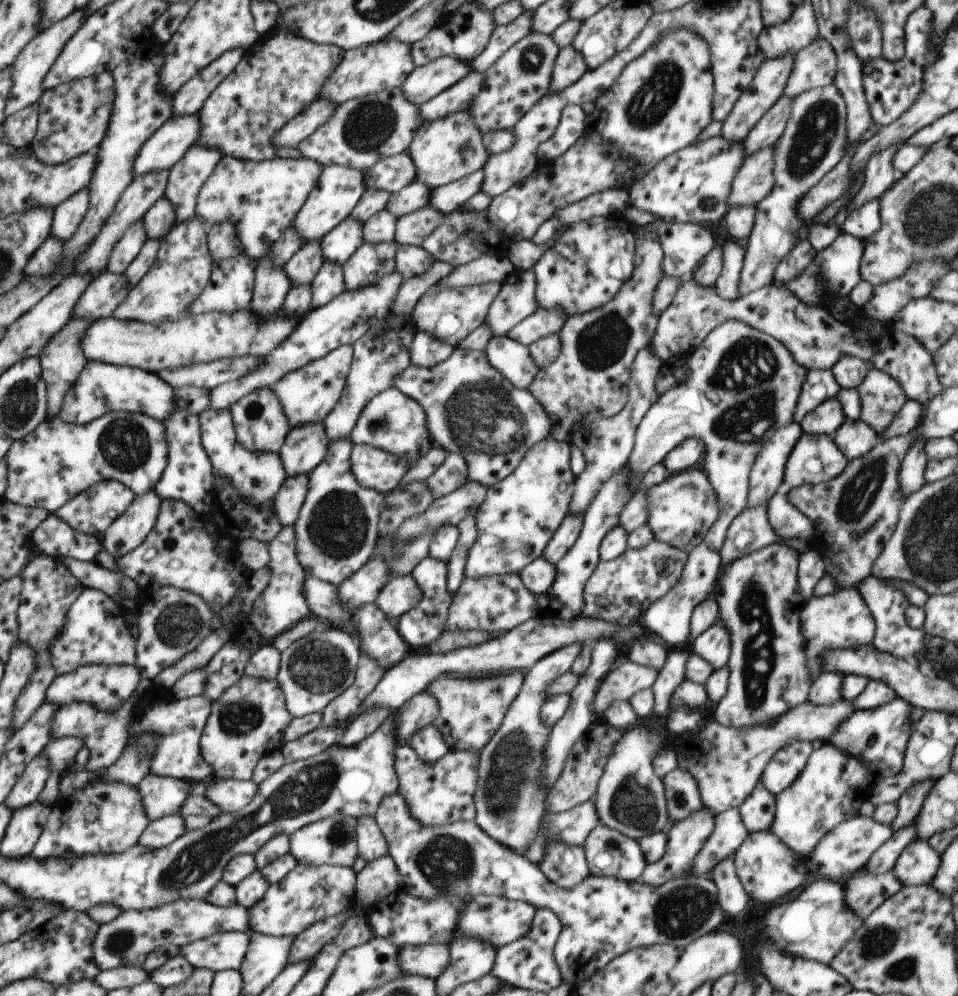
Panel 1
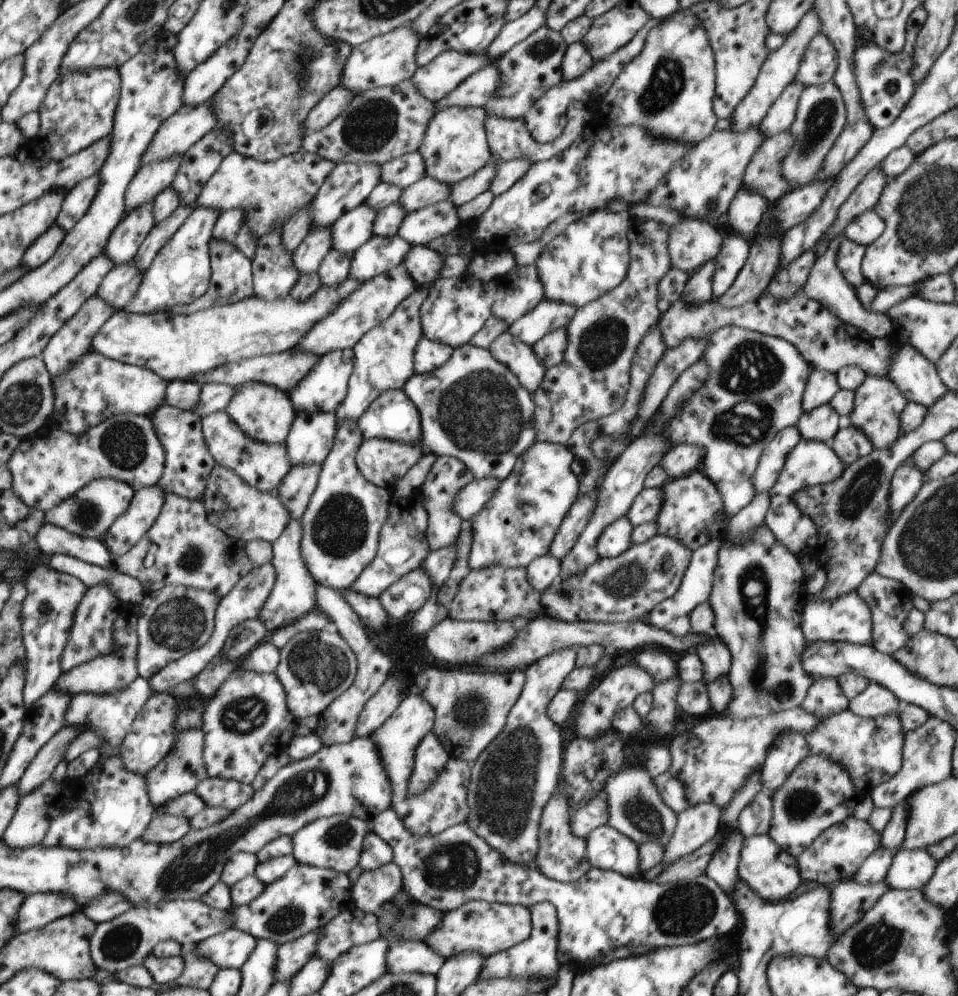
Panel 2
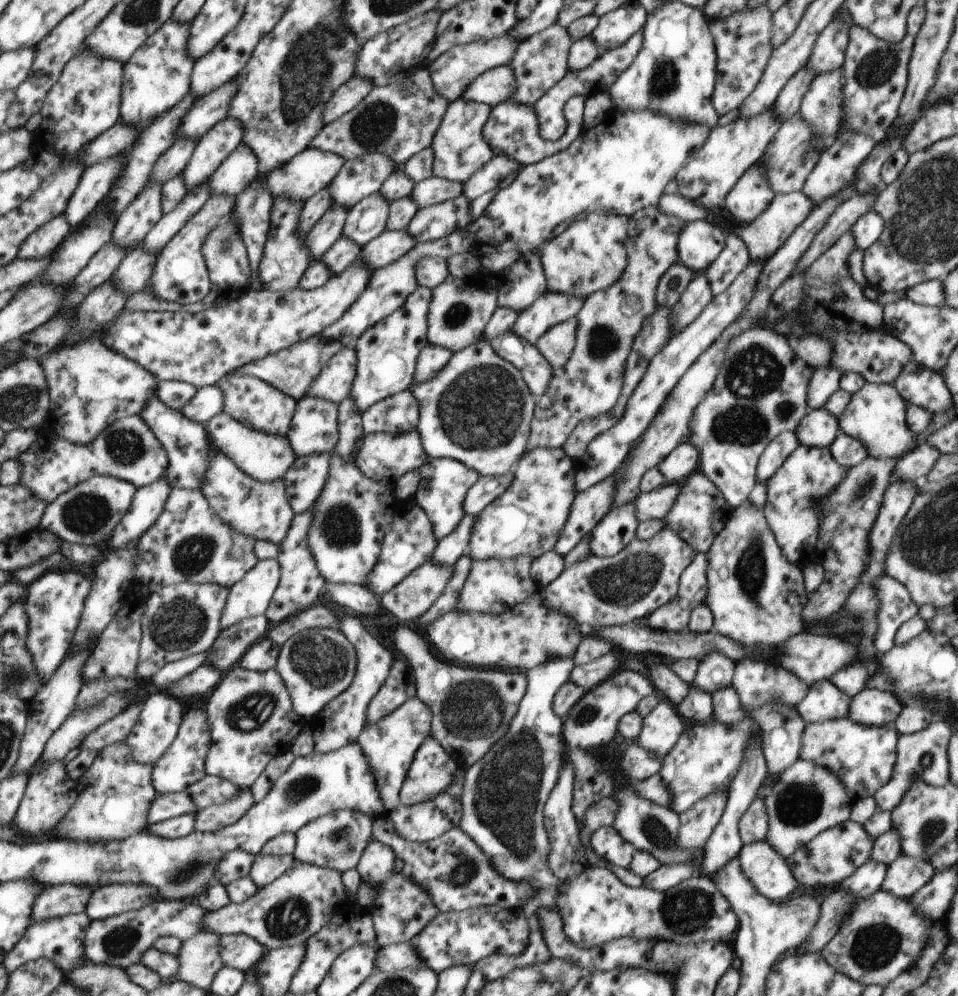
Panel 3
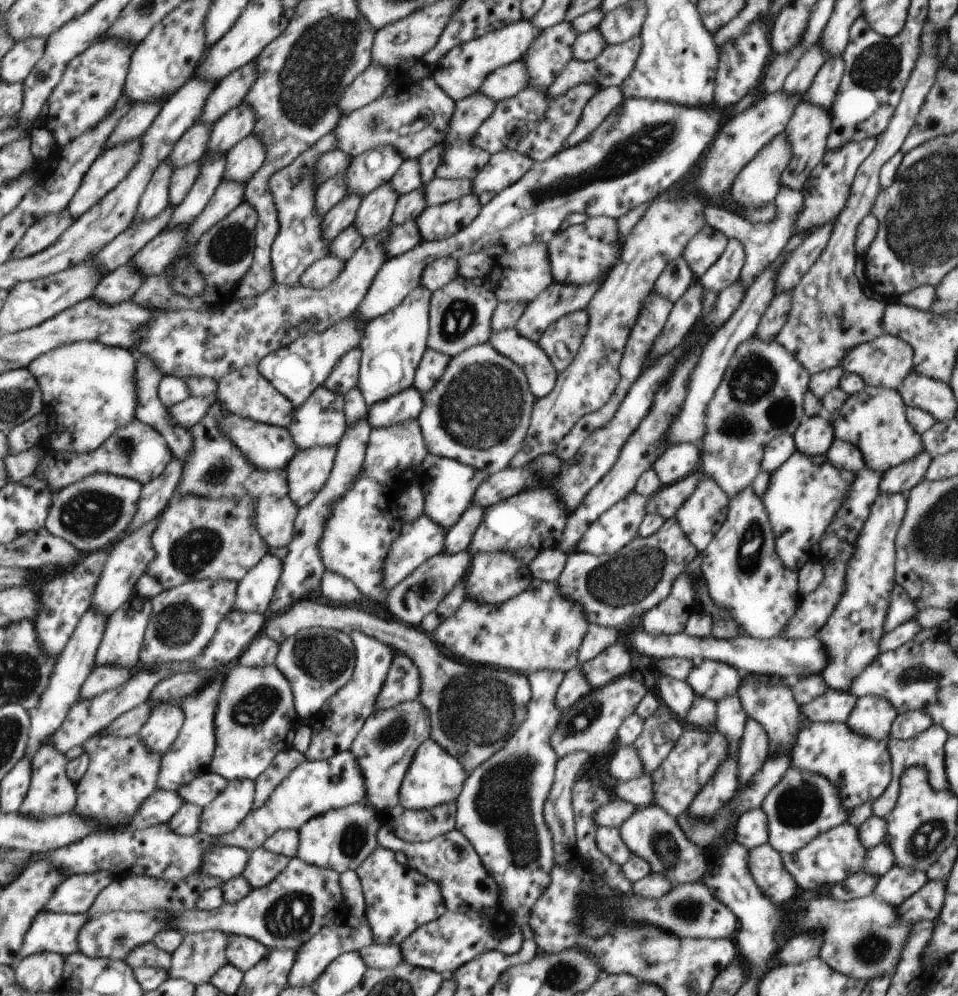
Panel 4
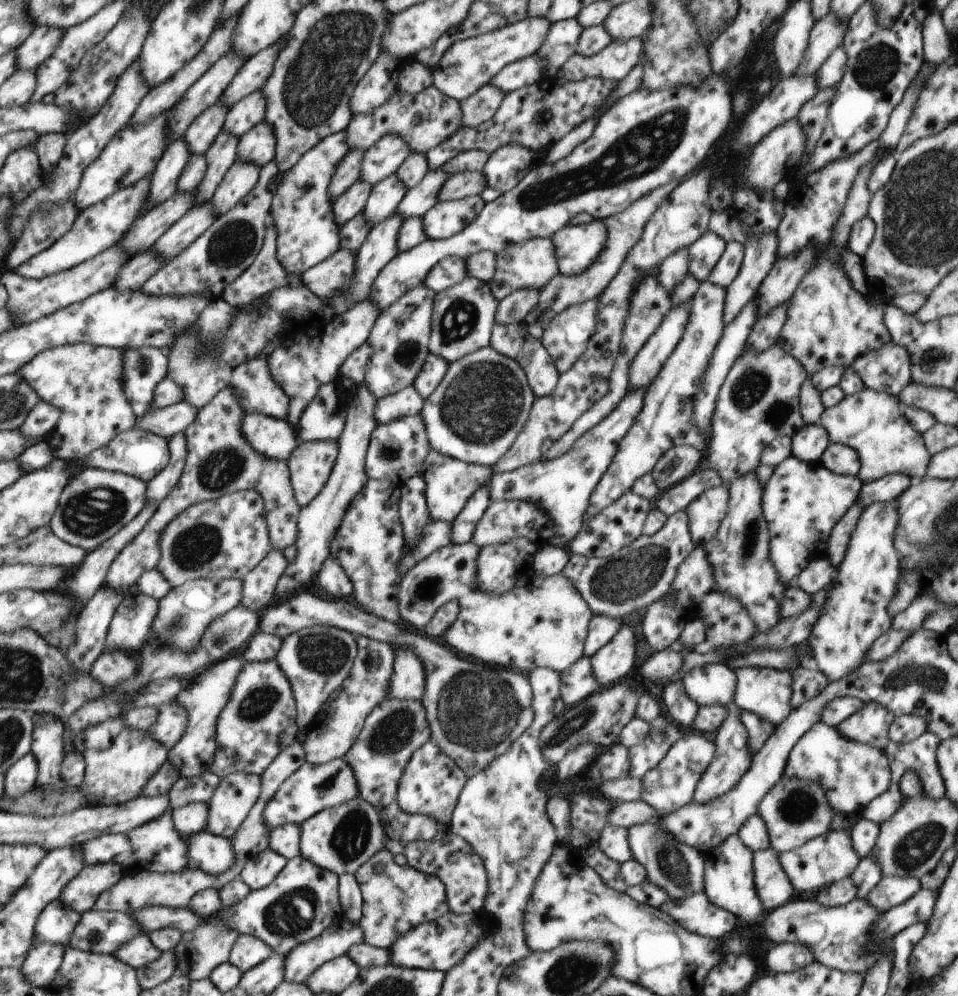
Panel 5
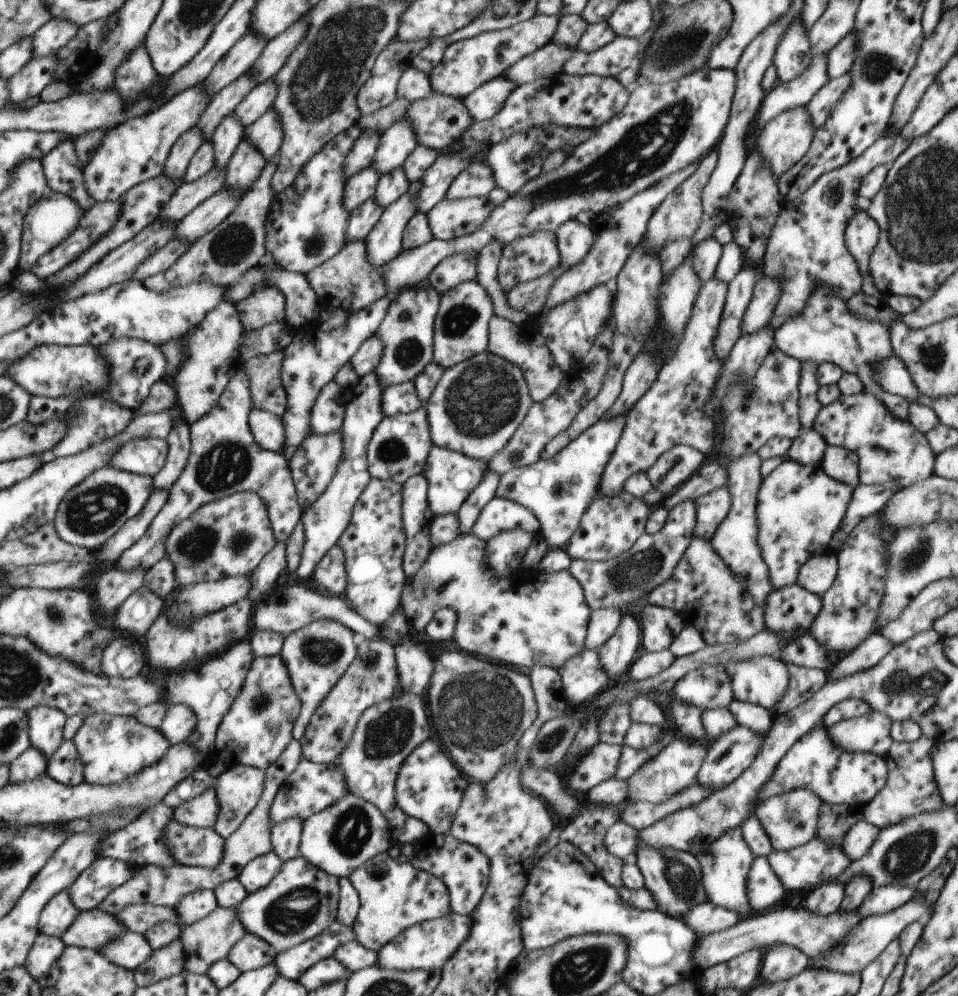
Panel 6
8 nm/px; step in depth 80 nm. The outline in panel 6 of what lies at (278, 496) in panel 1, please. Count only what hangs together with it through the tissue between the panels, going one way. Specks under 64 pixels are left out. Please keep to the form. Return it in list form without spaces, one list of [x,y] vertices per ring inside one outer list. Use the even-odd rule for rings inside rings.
[[[340,431],[328,434],[328,436],[311,434],[300,444],[300,448],[294,452],[294,456],[289,461],[289,468],[302,510],[306,506],[313,504],[320,494],[324,493],[324,490],[330,484],[330,480],[336,474],[338,464],[342,460],[342,452],[342,436]]]

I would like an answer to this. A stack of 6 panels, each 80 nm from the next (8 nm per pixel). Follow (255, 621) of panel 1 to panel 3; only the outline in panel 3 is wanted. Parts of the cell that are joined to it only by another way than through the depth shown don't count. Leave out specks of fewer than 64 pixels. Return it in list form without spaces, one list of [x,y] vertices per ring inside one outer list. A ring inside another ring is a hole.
[[[312,507],[304,513],[296,513],[290,529],[286,534],[286,538],[278,544],[280,552],[276,556],[276,560],[280,566],[280,579],[278,587],[270,600],[268,610],[266,610],[265,618],[269,626],[278,626],[280,622],[294,618],[298,612],[314,606],[321,602],[326,594],[325,580],[320,576],[316,564],[312,560],[310,548],[308,548],[308,528],[312,522]]]

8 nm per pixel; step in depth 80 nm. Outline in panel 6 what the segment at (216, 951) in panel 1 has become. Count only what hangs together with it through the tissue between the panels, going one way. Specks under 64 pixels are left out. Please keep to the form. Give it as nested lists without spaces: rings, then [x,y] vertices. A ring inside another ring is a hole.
[[[247,933],[229,951],[227,960],[236,966],[240,973],[244,973],[275,961],[277,953],[268,942],[258,936]]]

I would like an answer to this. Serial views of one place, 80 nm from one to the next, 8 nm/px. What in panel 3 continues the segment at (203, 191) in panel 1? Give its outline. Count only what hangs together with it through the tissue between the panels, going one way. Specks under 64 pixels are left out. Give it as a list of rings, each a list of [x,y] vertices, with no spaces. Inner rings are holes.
[[[241,143],[210,178],[210,198],[216,194],[234,198],[236,201],[236,196],[240,192],[246,192],[246,188],[254,178],[258,178],[258,174],[260,170],[254,152]],[[306,148],[288,160],[286,164],[270,170],[270,174],[262,180],[266,180],[264,186],[272,194],[272,200],[276,200],[278,196],[286,196],[288,200],[296,200],[296,202],[304,204],[306,200],[316,195],[316,192],[322,191],[334,180],[334,176],[340,172],[344,162],[347,161],[342,156],[336,156],[334,152],[322,152],[322,150]]]

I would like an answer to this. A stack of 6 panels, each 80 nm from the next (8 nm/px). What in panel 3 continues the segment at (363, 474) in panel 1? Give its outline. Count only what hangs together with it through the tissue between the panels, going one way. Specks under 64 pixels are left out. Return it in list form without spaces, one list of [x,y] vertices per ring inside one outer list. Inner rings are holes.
[[[417,430],[400,434],[378,432],[363,437],[362,445],[356,454],[355,464],[357,468],[370,480],[382,483],[385,486],[394,488],[395,483],[407,474],[420,469],[428,458],[421,444],[420,434]]]

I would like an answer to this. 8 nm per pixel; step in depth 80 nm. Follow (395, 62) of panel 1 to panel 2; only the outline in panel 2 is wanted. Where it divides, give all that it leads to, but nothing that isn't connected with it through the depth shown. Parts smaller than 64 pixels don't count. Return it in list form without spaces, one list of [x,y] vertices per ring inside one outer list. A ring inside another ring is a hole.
[[[408,24],[356,45],[343,68],[340,85],[358,94],[368,89],[396,86],[400,81],[412,78],[419,67],[415,56],[421,38]]]

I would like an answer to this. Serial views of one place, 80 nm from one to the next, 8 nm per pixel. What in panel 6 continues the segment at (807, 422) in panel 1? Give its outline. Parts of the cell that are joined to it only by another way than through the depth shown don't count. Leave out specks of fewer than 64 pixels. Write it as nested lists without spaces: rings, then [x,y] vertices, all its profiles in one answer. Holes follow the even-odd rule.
[[[813,428],[802,430],[800,436],[792,440],[788,459],[802,465],[821,465],[826,448],[826,442],[820,436],[820,432],[816,432]]]

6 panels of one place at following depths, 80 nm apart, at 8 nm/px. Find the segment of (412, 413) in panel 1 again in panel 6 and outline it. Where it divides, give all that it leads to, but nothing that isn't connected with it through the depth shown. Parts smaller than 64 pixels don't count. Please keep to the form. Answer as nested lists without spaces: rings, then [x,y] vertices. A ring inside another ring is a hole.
[[[412,381],[390,386],[383,392],[382,412],[384,412],[385,417],[394,416],[398,413],[410,413],[422,406]]]

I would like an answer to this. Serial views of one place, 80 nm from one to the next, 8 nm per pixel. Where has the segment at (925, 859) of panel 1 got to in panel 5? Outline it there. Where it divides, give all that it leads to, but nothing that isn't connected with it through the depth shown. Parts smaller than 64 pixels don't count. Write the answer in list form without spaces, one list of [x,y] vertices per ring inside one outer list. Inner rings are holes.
[[[882,876],[876,887],[866,896],[878,912],[887,912],[915,896],[922,889],[920,879],[914,876]]]

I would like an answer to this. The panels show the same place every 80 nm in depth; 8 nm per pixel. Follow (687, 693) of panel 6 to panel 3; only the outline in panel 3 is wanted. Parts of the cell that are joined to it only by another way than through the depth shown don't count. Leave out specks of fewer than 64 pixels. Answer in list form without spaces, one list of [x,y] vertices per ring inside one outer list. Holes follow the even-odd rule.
[[[712,652],[700,660],[692,685],[702,692],[718,692],[732,685],[734,668],[735,663],[728,656],[722,652]]]

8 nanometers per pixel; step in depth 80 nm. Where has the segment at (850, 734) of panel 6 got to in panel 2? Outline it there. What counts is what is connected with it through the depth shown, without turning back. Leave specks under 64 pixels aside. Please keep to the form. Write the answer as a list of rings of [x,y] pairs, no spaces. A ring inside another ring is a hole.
[[[878,683],[869,685],[856,698],[849,701],[849,711],[862,718],[900,714],[902,704],[888,688]]]

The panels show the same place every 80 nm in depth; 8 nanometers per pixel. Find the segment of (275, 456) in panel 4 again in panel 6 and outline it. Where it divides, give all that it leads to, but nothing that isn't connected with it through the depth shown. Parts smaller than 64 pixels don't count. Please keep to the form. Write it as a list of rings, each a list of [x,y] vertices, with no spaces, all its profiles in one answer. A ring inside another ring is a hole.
[[[252,409],[248,416],[248,426],[260,448],[283,454],[286,428],[280,417],[272,412]]]

